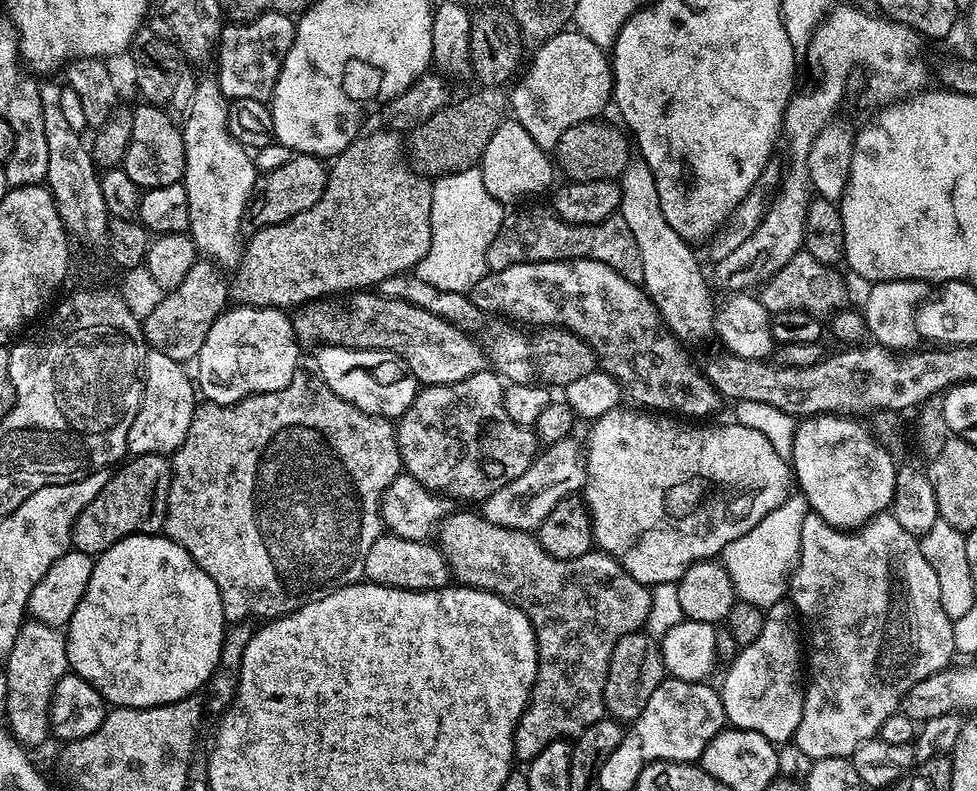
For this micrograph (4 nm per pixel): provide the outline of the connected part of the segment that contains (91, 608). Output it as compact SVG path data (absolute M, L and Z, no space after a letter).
M141 534L127 536L114 546L95 557L90 582L86 586L86 594L78 602L78 610L66 625L66 639L68 642L68 666L75 675L81 676L98 694L103 696L109 705L118 708L157 708L163 704L173 704L182 698L199 693L212 677L214 666L218 666L218 654L222 650L226 621L222 610L222 598L218 594L218 586L214 586L214 578L190 558L190 554L178 542L163 534Z

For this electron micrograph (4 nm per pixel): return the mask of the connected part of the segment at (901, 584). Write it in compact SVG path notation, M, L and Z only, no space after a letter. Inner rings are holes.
M891 511L881 512L859 530L841 530L827 524L820 516L809 514L802 522L800 561L791 575L790 600L795 611L799 615L800 612L804 615L804 620L812 631L812 653L809 656L807 653L806 656L807 667L808 664L812 667L812 681L809 679L806 684L802 722L798 722L794 743L813 762L822 758L838 758L839 756L851 758L854 750L858 750L862 742L873 739L879 733L876 731L892 715L897 715L900 702L904 699L906 690L910 690L910 686L930 678L935 672L945 671L953 663L952 656L954 657L956 652L954 630L952 619L946 614L946 610L942 610L942 598L938 598L938 577L935 576L934 569L930 567L930 562L922 558L919 539L911 536L906 530L902 530L898 518L894 518Z

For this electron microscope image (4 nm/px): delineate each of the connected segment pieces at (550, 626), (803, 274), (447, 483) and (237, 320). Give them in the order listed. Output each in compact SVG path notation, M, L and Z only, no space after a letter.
M479 511L445 515L438 525L439 536L438 547L448 563L451 579L457 585L480 588L501 596L526 614L536 632L536 681L512 736L515 759L531 762L546 750L546 746L550 746L550 742L580 736L594 726L594 722L605 719L603 690L611 652L624 635L643 629L652 601L649 585L635 580L613 556L599 550L582 554L582 558L554 558L542 550L533 533L494 526L494 522L485 520Z
M801 250L759 289L758 298L766 306L769 314L802 310L811 316L831 318L849 307L848 284L835 272L836 270L833 265L823 264L808 251Z
M483 370L472 374L468 378L454 382L450 385L434 385L432 387L421 387L416 393L414 402L404 415L399 417L398 423L395 425L396 441L398 442L398 450L400 451L400 463L403 471L409 476L413 476L418 482L422 482L422 486L429 488L434 494L441 497L449 498L453 496L456 500L476 500L483 502L490 494L494 494L494 490L502 490L502 486L506 486L506 482L514 482L514 478L518 478L518 474L522 474L532 464L538 455L538 441L536 433L532 428L523 428L518 426L510 418L510 414L506 414L506 406L504 405L504 389L501 377L497 376L491 370Z
M229 307L210 326L195 361L199 395L216 405L234 405L247 396L282 390L296 377L300 351L292 316L287 311Z

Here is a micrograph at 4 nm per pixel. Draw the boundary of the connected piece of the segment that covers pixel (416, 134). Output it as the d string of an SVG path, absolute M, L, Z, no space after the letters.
M498 86L479 87L478 91L456 104L444 105L409 135L408 158L413 171L435 178L475 167L481 161L490 138L505 119L507 110L507 93Z

